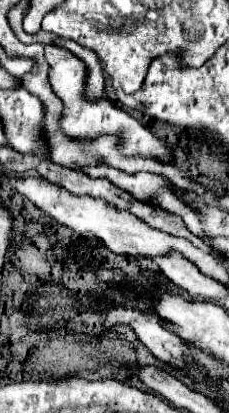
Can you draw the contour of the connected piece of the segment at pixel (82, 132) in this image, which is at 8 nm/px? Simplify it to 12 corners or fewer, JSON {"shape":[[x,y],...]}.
{"shape":[[45,47],[69,139],[117,137],[125,157],[173,163],[171,149],[107,99],[87,101],[87,71]]}

